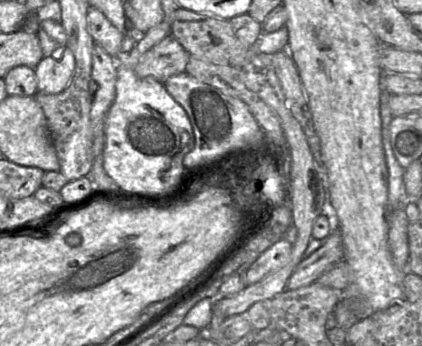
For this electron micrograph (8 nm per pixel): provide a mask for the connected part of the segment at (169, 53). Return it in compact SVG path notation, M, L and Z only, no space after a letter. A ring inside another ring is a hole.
M170 34L139 59L135 73L140 78L152 77L164 83L171 76L185 72L188 57L189 54Z

